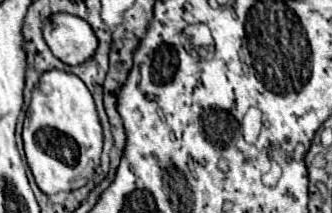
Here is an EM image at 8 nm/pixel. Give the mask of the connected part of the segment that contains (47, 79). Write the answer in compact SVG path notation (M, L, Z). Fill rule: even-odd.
M44 72L32 92L22 138L34 182L46 196L82 188L92 178L94 168L100 166L104 140L100 118L86 84L68 72Z

